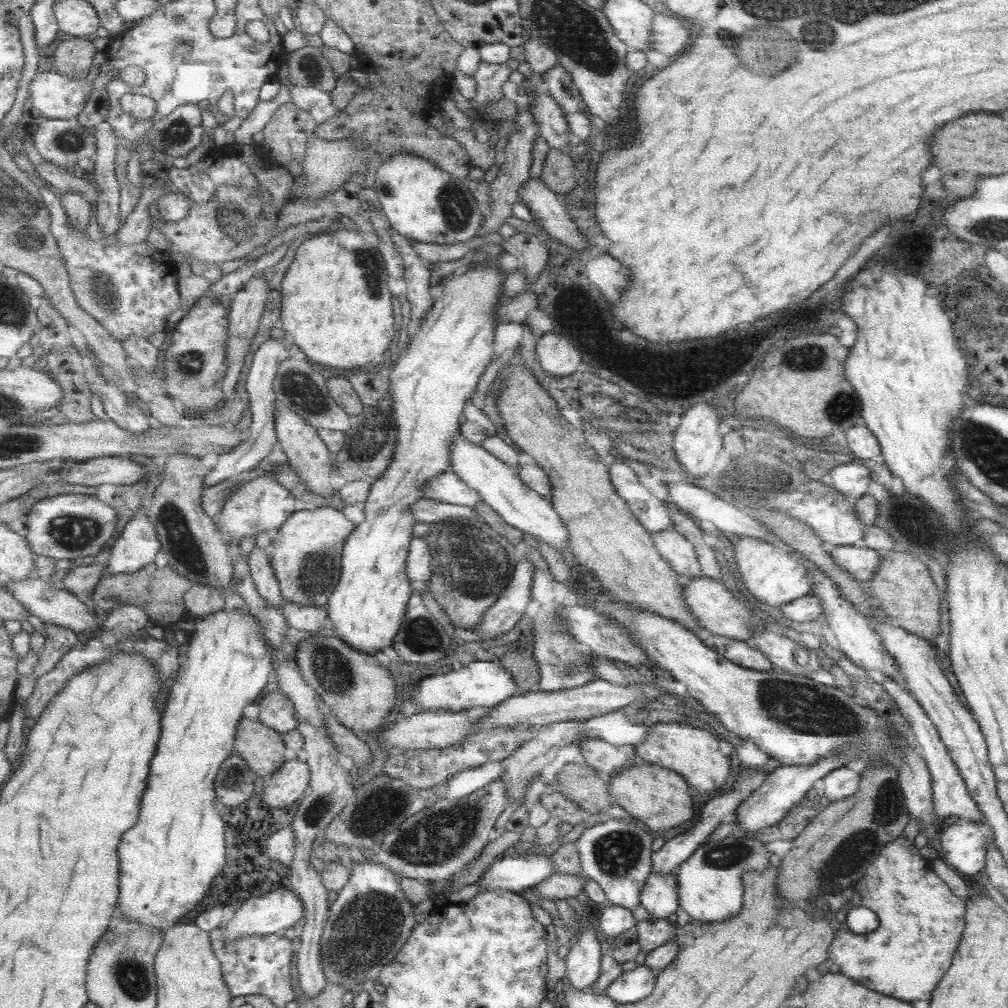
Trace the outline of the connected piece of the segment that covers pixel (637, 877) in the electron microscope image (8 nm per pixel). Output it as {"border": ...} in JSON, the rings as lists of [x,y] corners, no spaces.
{"border":[[[609,820],[589,828],[577,842],[583,862],[581,878],[595,880],[603,888],[609,908],[623,906],[625,910],[633,912],[637,906],[641,906],[641,892],[645,884],[649,884],[655,870],[655,852],[651,850],[653,840],[655,834],[651,834],[651,830],[637,820]]]}

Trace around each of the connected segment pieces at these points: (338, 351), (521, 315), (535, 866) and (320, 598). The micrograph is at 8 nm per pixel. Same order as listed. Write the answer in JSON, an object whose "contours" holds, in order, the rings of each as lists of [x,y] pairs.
{"contours":[[[[343,228],[337,232],[327,230],[321,236],[315,234],[297,250],[297,258],[285,274],[281,322],[287,338],[293,340],[293,344],[299,346],[297,350],[301,350],[317,368],[331,366],[345,372],[349,368],[385,362],[395,336],[395,296],[391,296],[387,288],[387,276],[389,272],[383,252],[379,248],[371,248],[361,232]]],[[[521,292],[515,298],[501,298],[501,306],[497,308],[497,324],[525,324],[527,314],[541,308],[541,298],[537,292]]],[[[529,852],[521,858],[507,854],[487,870],[487,874],[479,880],[479,886],[481,890],[491,892],[505,890],[521,894],[555,876],[555,870],[555,862],[547,854]]],[[[335,506],[295,512],[279,532],[273,534],[271,556],[283,590],[283,612],[291,628],[311,634],[325,634],[329,620],[329,600],[343,572],[343,552],[355,524]]]]}

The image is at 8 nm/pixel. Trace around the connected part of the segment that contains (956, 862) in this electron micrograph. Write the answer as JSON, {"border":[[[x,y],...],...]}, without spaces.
{"border":[[[955,822],[953,826],[941,830],[939,858],[967,882],[975,882],[981,868],[985,868],[985,854],[989,846],[993,846],[993,832],[985,822]]]}

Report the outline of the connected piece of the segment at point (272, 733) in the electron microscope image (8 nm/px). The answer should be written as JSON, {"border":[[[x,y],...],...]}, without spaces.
{"border":[[[243,718],[237,730],[235,748],[259,778],[277,774],[281,766],[289,762],[285,756],[285,738],[275,728],[263,724],[261,720]]]}

